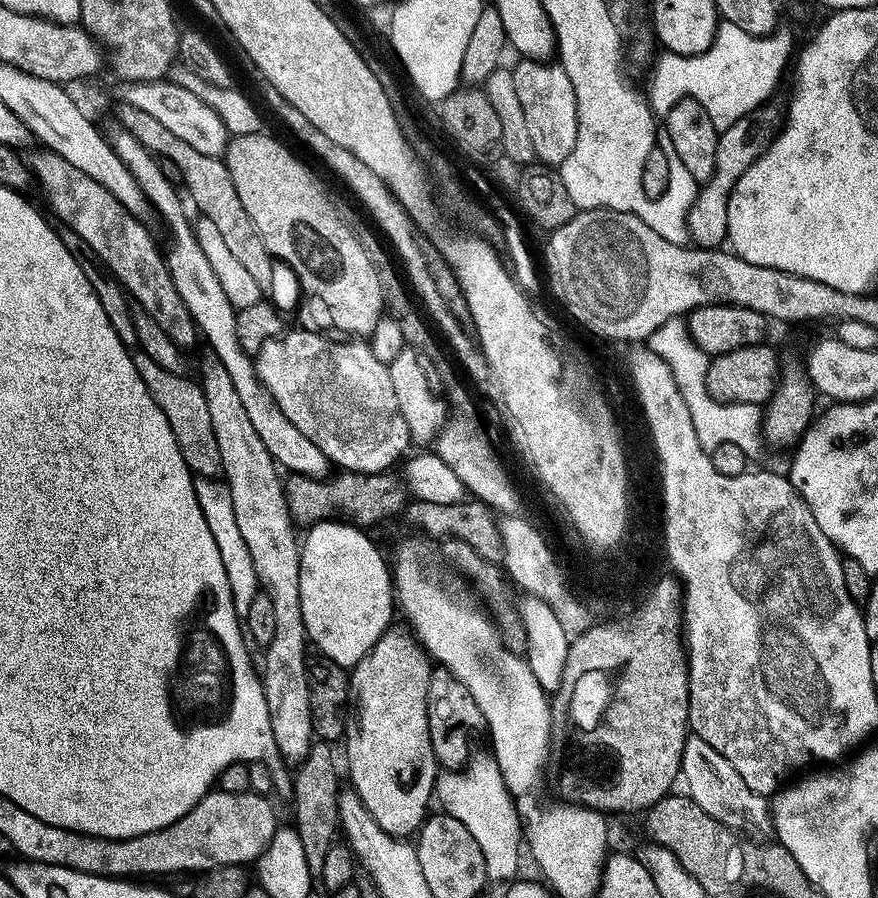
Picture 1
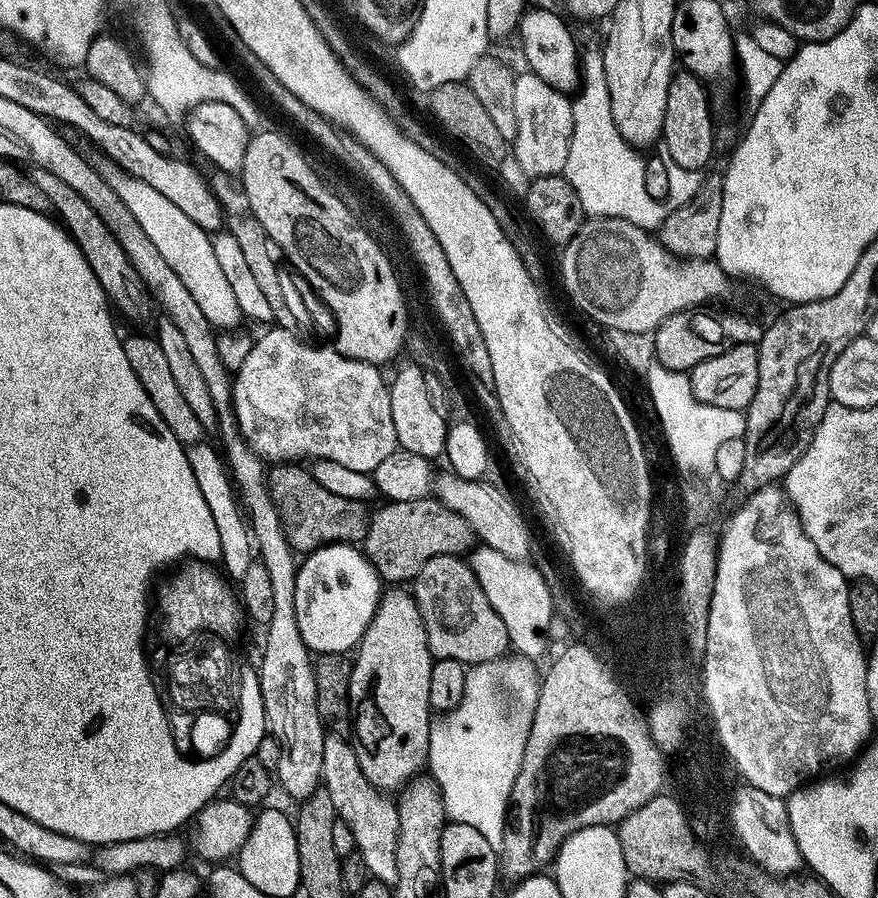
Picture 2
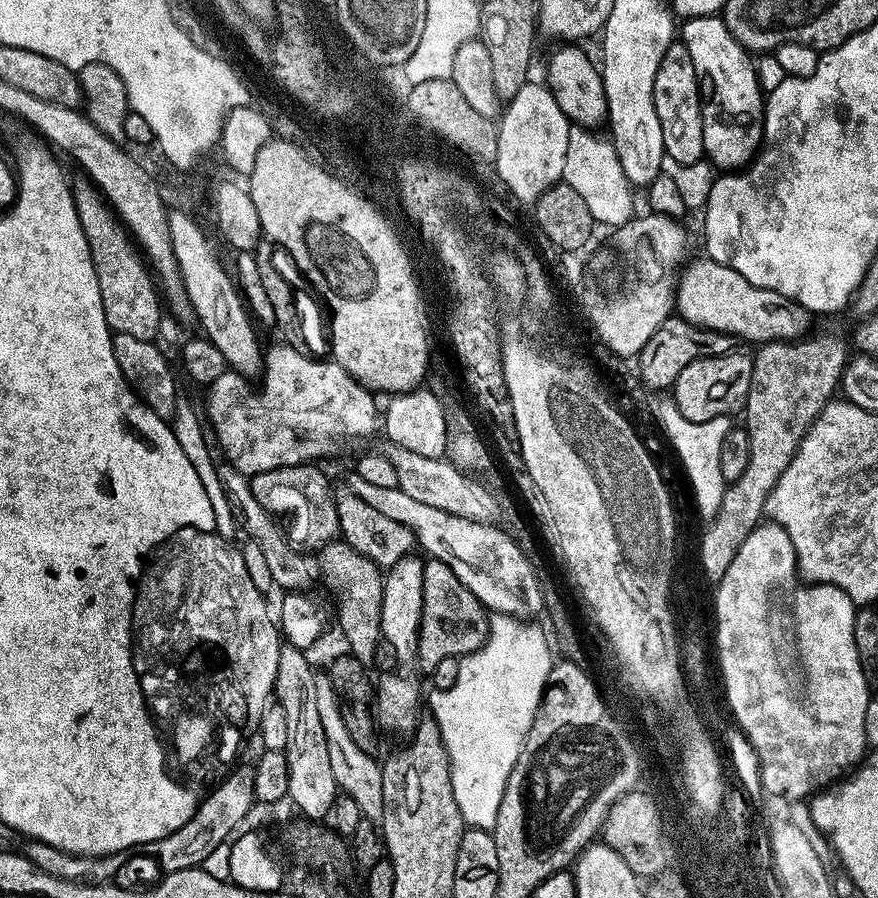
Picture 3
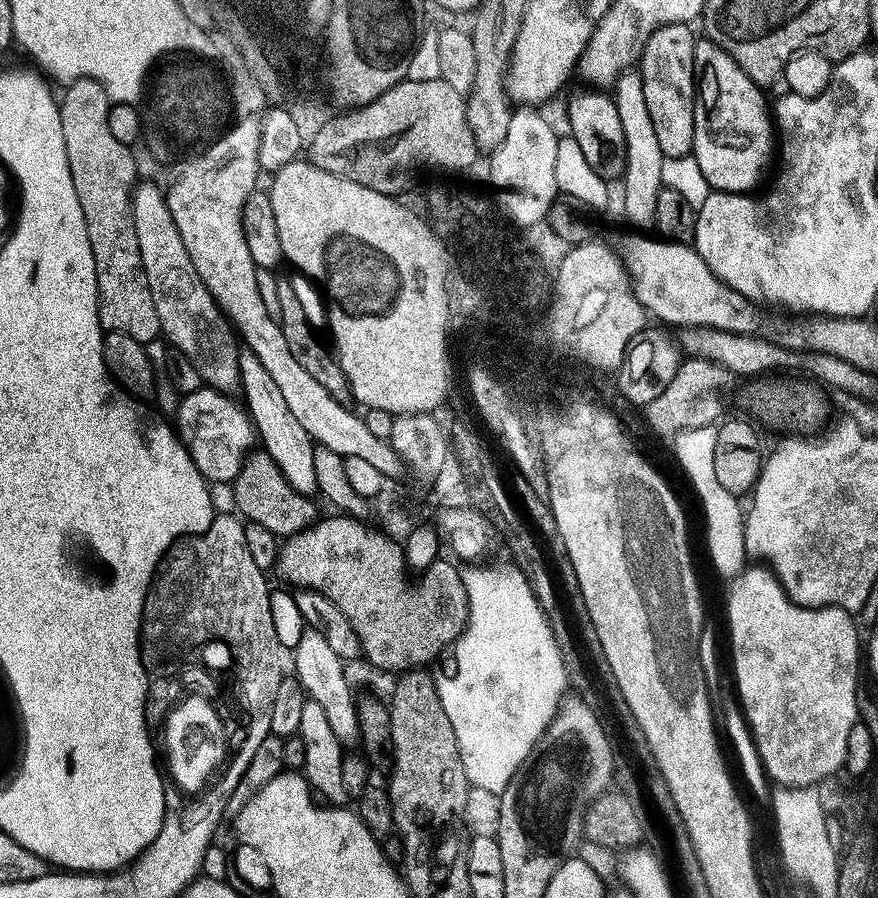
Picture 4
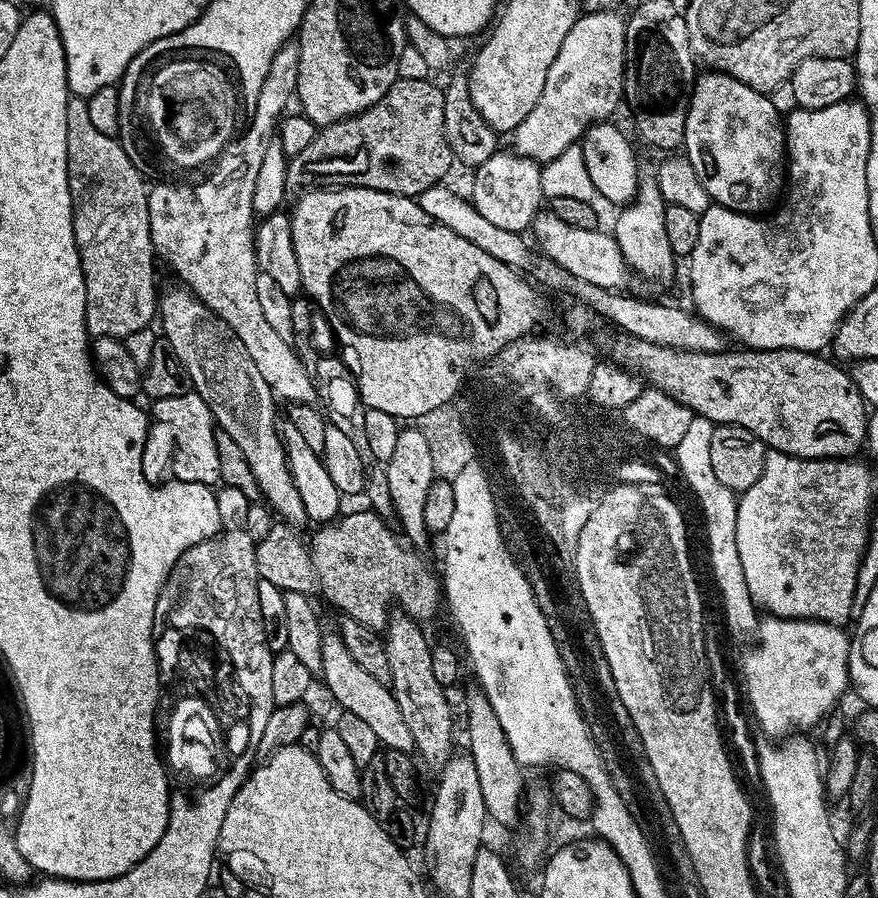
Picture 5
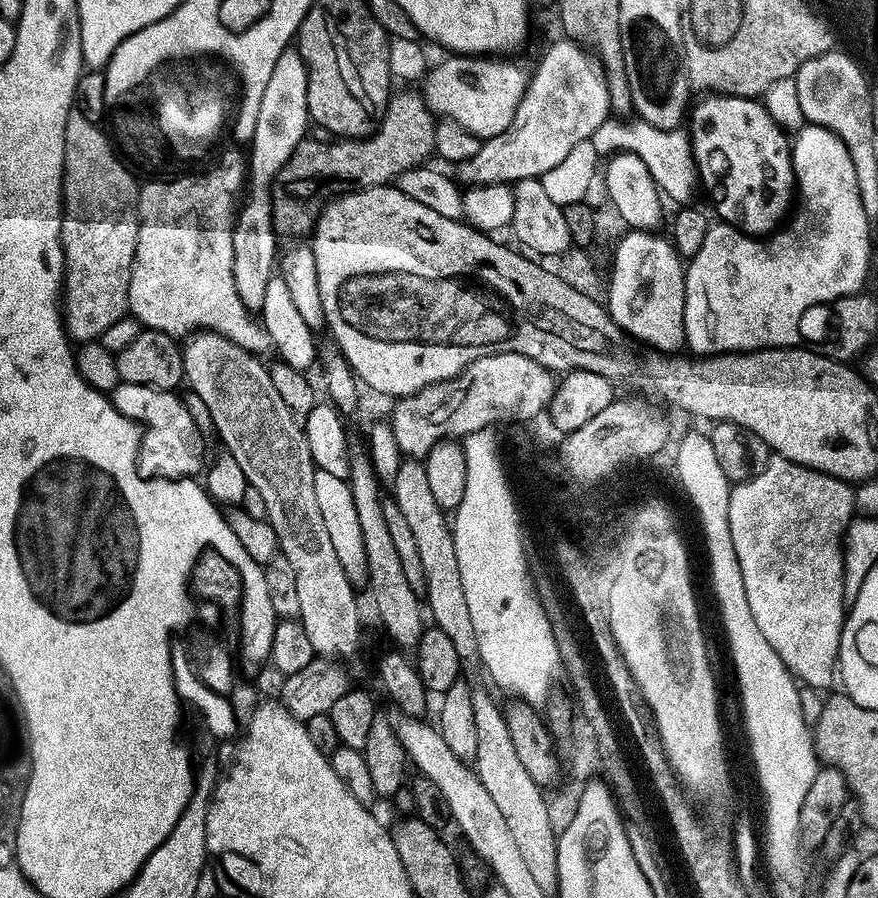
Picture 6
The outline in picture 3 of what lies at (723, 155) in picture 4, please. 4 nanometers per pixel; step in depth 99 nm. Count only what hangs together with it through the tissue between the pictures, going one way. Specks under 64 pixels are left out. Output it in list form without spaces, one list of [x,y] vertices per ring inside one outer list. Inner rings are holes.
[[[723,15],[689,16],[683,21],[684,29],[678,36],[690,50],[690,62],[694,62],[694,74],[700,83],[700,105],[702,106],[702,142],[704,155],[720,167],[720,170],[740,170],[755,157],[764,138],[765,93],[757,76],[757,61],[748,49],[742,47],[726,26]]]

